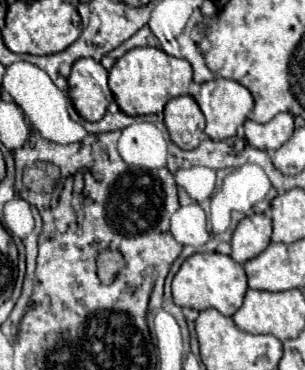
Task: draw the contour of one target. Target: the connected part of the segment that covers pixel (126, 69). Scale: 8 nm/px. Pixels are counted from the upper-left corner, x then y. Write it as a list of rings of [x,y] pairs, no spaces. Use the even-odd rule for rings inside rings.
[[[150,46],[132,48],[118,58],[108,74],[108,84],[116,104],[128,116],[160,114],[170,98],[195,96],[200,90],[200,85],[193,80],[192,66],[184,58],[168,56],[164,50]]]

